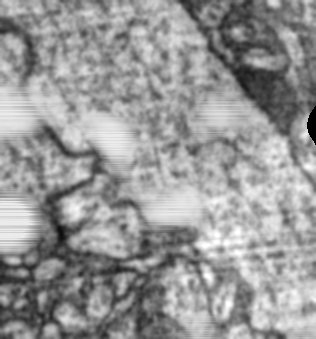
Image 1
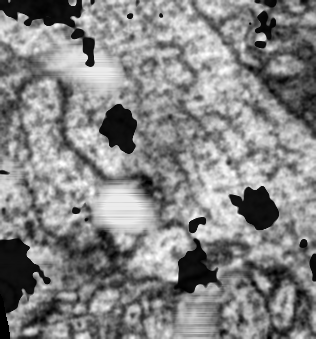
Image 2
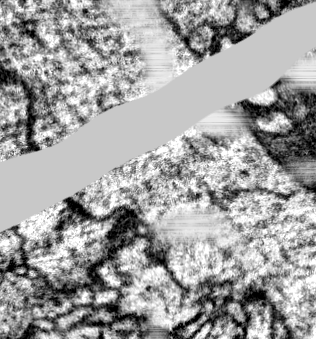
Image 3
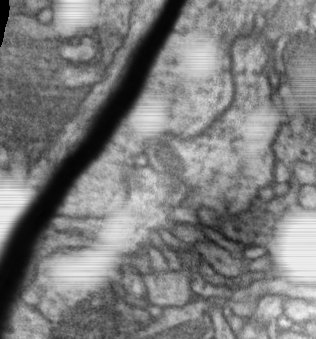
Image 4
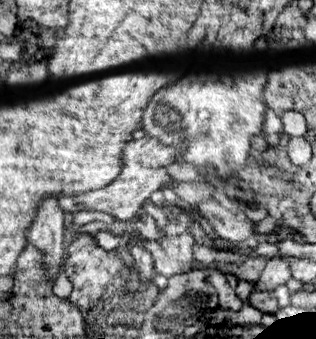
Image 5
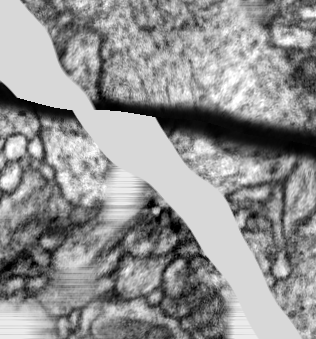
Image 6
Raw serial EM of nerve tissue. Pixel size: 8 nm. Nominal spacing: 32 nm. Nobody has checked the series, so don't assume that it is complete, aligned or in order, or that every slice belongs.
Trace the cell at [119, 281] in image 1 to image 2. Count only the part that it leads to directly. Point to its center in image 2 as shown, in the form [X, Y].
[183, 303]

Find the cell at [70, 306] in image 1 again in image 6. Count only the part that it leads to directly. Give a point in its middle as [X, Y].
[127, 325]

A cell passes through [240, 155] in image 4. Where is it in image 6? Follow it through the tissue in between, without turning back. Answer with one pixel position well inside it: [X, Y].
[91, 159]

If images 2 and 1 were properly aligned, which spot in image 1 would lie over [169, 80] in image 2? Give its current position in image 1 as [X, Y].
[138, 58]

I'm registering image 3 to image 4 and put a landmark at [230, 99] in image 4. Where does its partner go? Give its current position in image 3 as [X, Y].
[36, 143]

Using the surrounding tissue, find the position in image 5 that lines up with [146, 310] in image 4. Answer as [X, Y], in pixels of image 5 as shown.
[156, 284]

